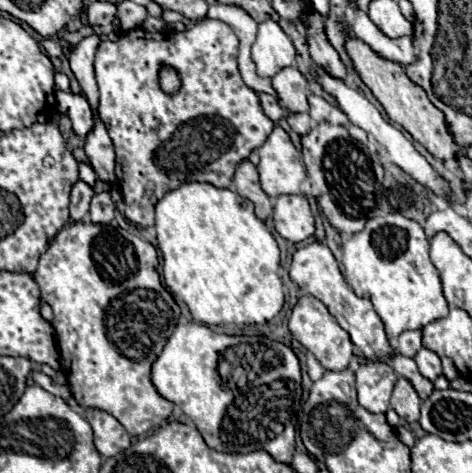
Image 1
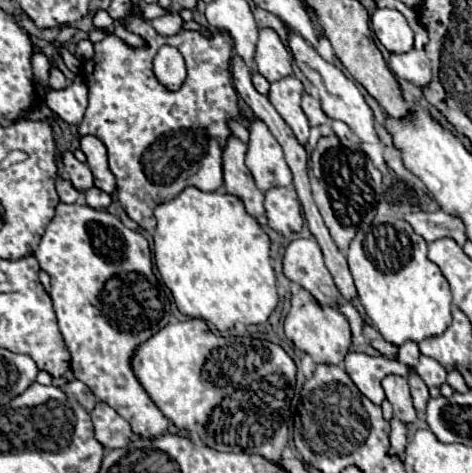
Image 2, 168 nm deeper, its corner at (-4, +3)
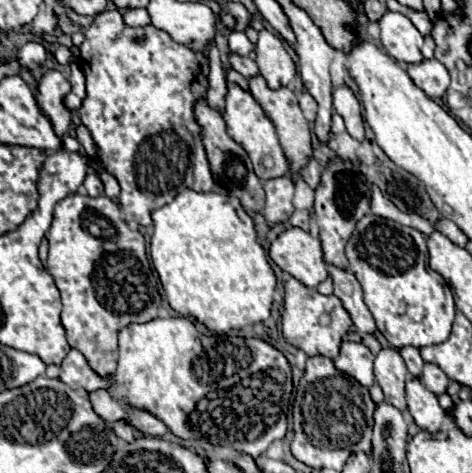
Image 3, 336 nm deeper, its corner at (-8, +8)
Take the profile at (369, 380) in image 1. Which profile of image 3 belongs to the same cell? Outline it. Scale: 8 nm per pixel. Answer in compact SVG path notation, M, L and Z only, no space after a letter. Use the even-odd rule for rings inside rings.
M342 342L340 354L338 358L334 358L334 364L336 368L340 368L340 372L356 378L366 388L374 384L374 372L372 372L374 354L364 344Z

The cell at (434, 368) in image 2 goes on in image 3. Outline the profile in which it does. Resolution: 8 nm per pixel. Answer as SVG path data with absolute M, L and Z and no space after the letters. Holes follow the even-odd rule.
M424 364L422 384L424 384L430 392L434 392L436 396L440 396L440 394L446 392L450 380L448 380L448 376L446 376L438 366L434 366L434 364Z

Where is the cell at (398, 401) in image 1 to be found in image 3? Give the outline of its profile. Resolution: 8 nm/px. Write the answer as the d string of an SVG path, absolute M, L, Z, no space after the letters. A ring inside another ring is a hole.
M396 348L380 350L374 358L374 376L384 392L384 400L392 406L396 406L400 412L406 410L406 398L404 398L404 384L406 384L406 364Z

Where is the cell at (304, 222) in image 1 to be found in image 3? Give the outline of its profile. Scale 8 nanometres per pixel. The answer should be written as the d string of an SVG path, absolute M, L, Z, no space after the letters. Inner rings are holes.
M288 176L266 180L264 192L266 192L264 218L268 222L286 222L294 212L294 206L292 206L294 184L292 184L292 180Z

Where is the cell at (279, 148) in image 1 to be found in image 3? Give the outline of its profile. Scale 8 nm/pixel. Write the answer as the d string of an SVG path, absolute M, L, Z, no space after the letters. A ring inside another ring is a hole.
M228 84L226 106L224 106L222 118L224 118L224 122L226 122L228 134L230 134L230 136L246 150L246 154L250 156L252 166L254 166L254 172L256 172L256 176L258 176L262 182L264 182L264 180L270 180L270 178L278 178L278 176L288 174L288 162L286 162L286 156L284 156L282 148L280 148L280 142L278 142L274 124L272 124L272 120L264 114L264 110L260 108L260 104L250 96L250 92L244 92L238 84Z

